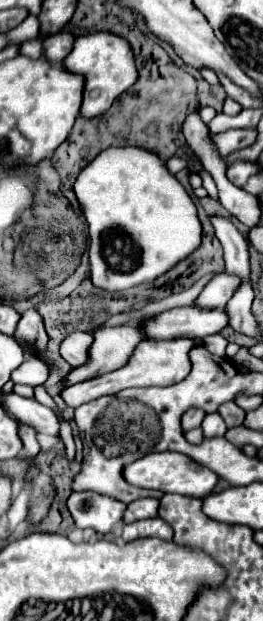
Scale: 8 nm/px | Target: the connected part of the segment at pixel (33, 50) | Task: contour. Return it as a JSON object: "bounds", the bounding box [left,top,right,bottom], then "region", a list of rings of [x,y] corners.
{"bounds":[20,36,42,60],"region":[[[38,36],[38,38],[32,40],[32,42],[24,42],[22,48],[20,48],[20,54],[24,54],[24,56],[32,56],[32,60],[42,58],[42,38]]]}

